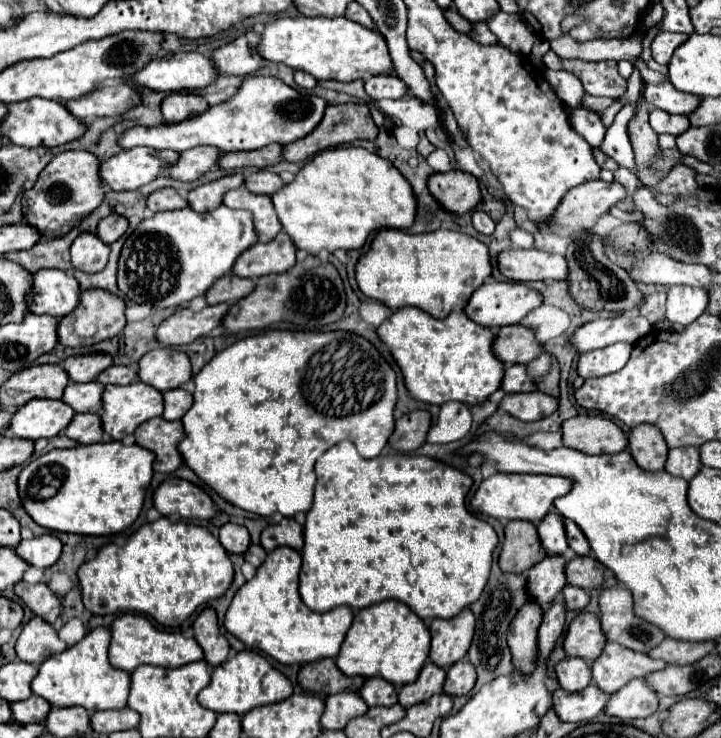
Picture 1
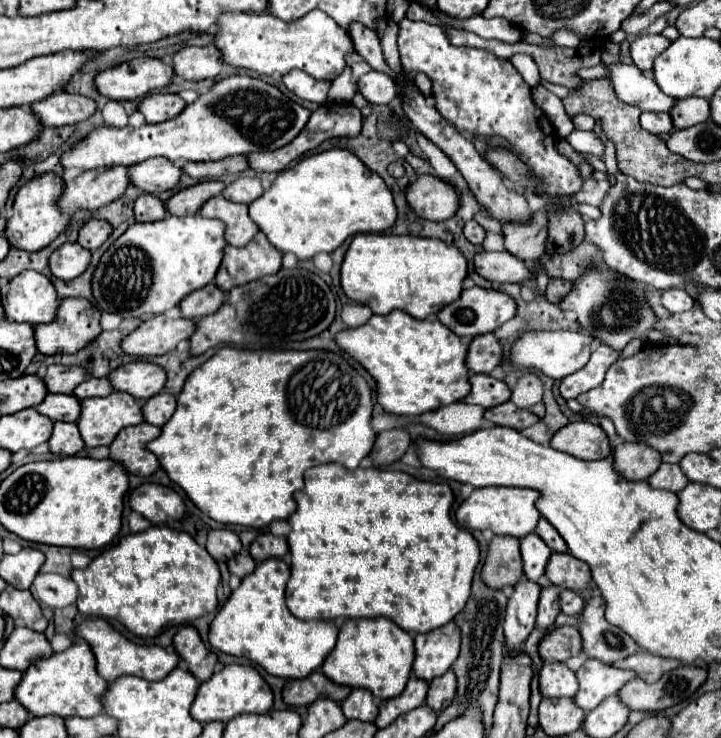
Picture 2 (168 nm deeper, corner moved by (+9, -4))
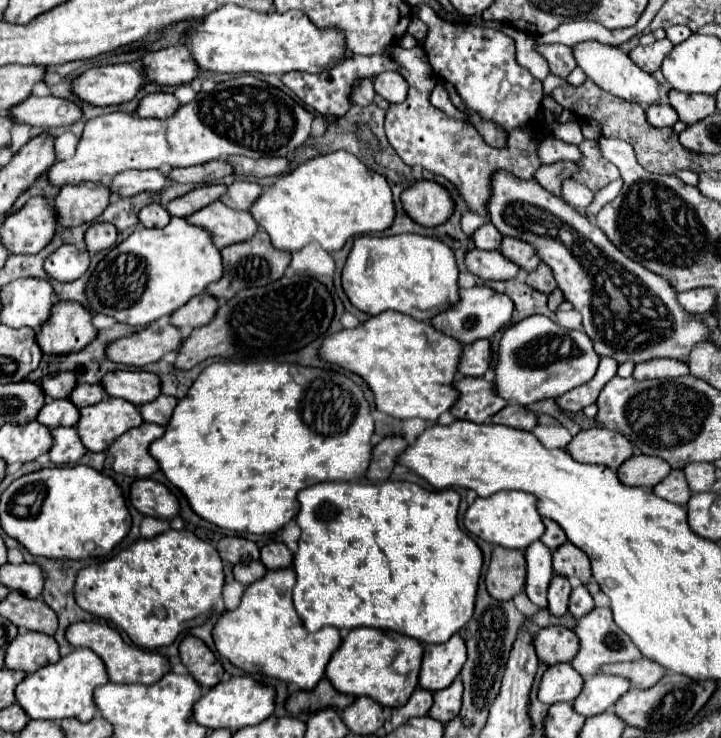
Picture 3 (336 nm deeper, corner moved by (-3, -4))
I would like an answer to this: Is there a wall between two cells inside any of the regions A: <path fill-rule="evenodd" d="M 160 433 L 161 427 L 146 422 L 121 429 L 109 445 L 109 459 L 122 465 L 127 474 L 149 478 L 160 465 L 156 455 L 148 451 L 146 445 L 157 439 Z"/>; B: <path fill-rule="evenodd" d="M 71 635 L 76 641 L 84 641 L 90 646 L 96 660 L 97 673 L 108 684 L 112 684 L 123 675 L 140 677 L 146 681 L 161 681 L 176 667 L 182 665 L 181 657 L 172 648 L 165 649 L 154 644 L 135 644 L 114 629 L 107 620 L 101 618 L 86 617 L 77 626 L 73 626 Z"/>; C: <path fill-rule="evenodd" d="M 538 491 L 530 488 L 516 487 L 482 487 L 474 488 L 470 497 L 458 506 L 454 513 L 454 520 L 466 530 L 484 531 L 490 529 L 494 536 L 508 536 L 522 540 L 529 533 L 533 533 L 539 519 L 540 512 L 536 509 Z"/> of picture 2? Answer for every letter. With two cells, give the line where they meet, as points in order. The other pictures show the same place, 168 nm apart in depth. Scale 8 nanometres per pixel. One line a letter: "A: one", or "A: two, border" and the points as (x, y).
A: one
B: one
C: one

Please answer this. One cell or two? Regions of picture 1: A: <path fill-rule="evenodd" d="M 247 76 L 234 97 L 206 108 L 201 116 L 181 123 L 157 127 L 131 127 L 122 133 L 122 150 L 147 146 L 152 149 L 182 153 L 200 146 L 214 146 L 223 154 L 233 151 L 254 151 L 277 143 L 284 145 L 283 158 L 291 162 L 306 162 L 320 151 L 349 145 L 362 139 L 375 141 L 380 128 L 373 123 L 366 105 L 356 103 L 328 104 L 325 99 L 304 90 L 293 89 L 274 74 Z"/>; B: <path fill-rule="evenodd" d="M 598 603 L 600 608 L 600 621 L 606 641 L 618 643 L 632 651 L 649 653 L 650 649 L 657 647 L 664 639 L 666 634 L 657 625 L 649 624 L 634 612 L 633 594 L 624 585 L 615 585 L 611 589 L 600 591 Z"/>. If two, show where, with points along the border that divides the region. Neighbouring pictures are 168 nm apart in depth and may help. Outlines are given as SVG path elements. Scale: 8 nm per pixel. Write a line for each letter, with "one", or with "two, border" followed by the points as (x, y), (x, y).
A: two, border (328, 104), (322, 119), (310, 132), (284, 146)
B: one

